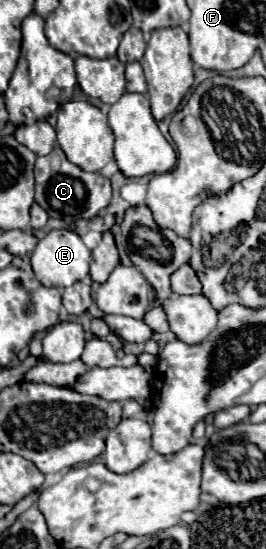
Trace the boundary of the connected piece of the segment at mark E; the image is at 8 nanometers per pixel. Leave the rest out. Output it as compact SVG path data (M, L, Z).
M50 231L44 239L38 241L36 249L32 251L32 269L44 287L70 287L72 283L82 281L88 277L88 265L90 251L74 231Z

